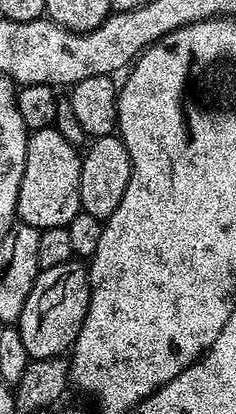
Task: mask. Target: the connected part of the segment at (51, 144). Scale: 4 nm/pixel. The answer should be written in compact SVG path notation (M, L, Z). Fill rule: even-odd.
M56 126L39 128L29 133L27 158L23 166L23 182L19 182L17 220L39 229L64 228L82 212L79 178L81 177L82 153Z

